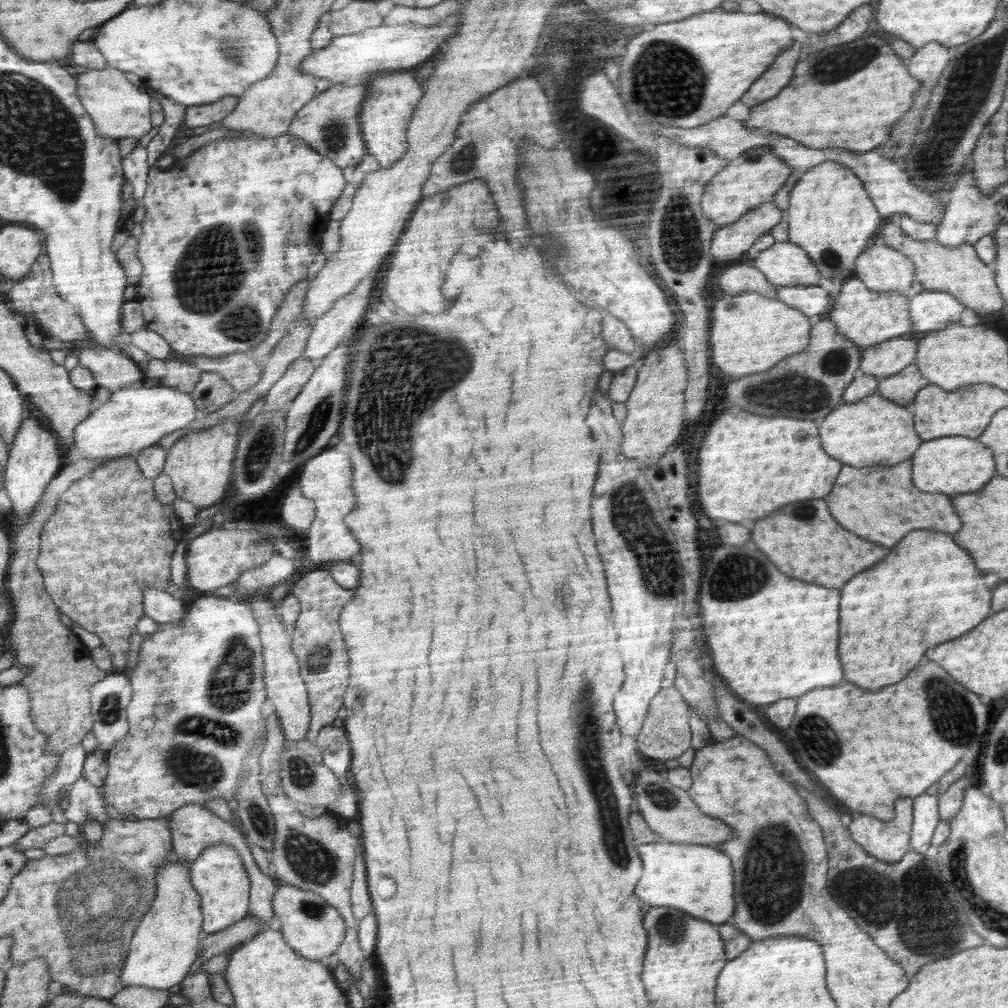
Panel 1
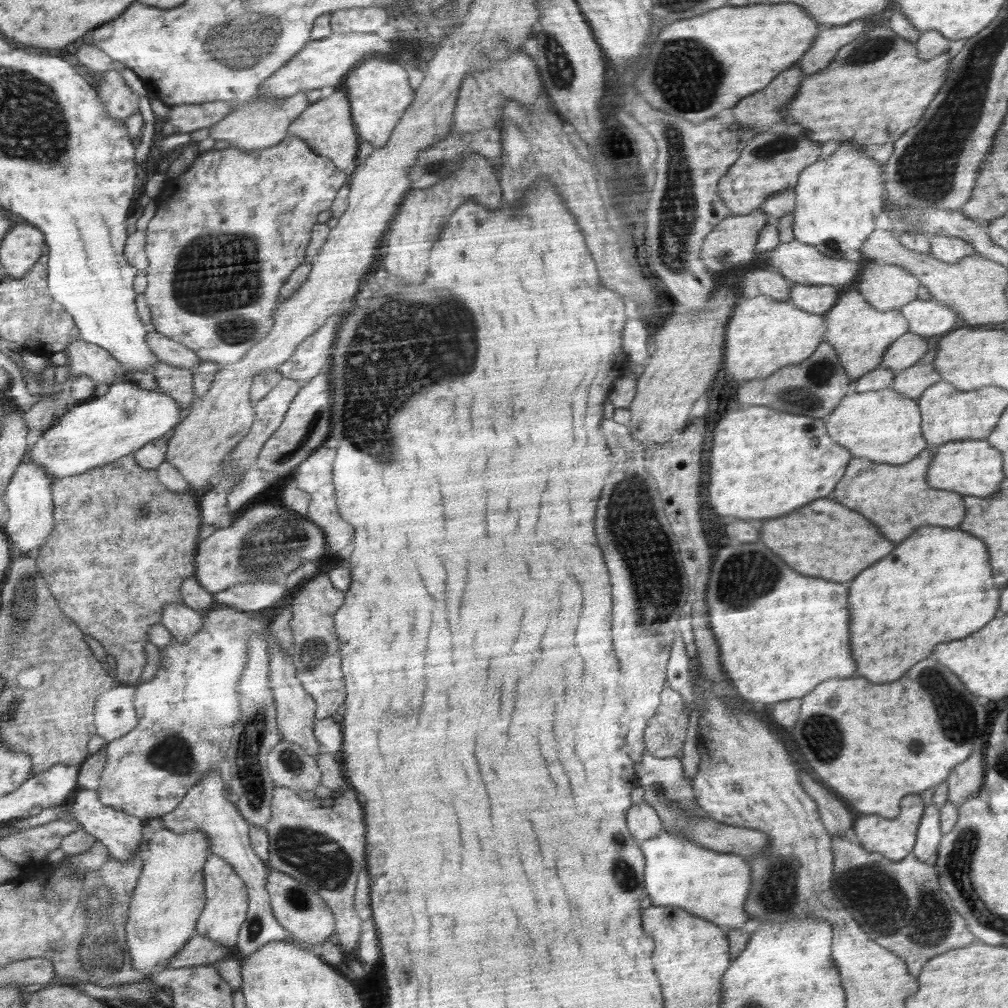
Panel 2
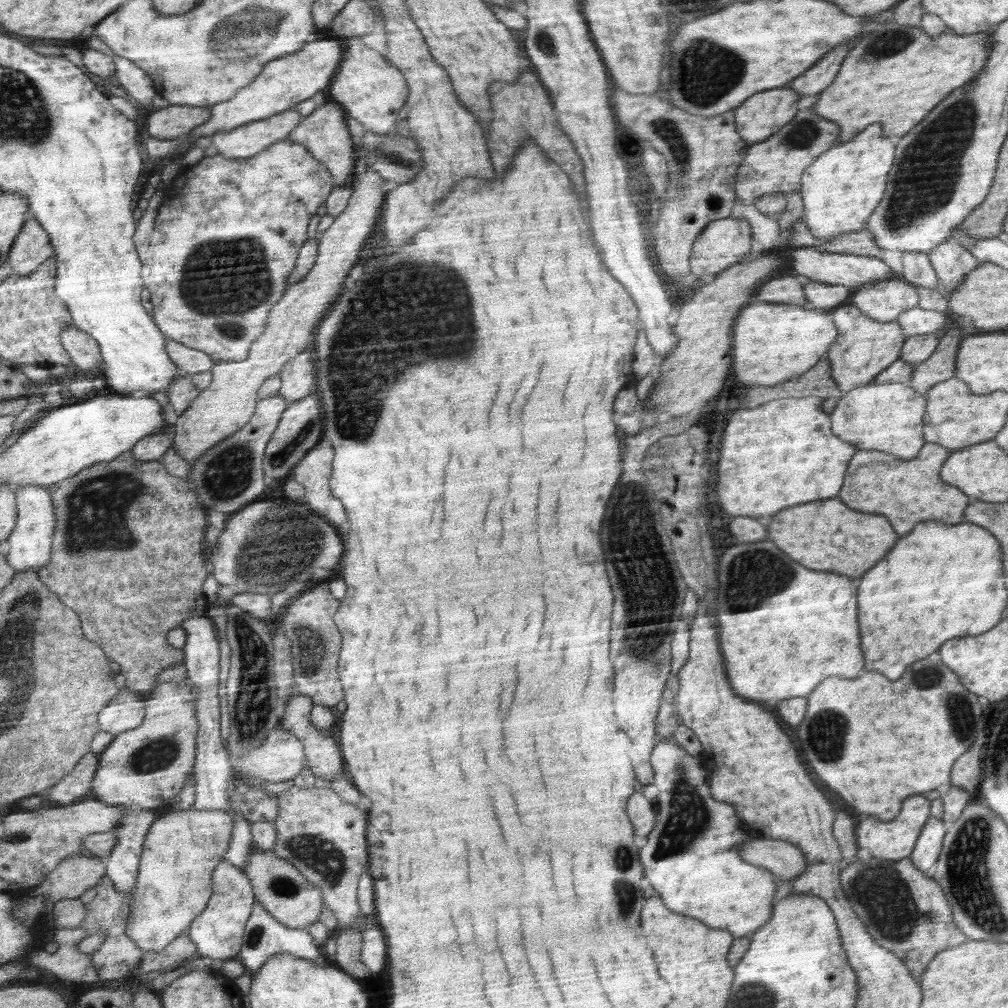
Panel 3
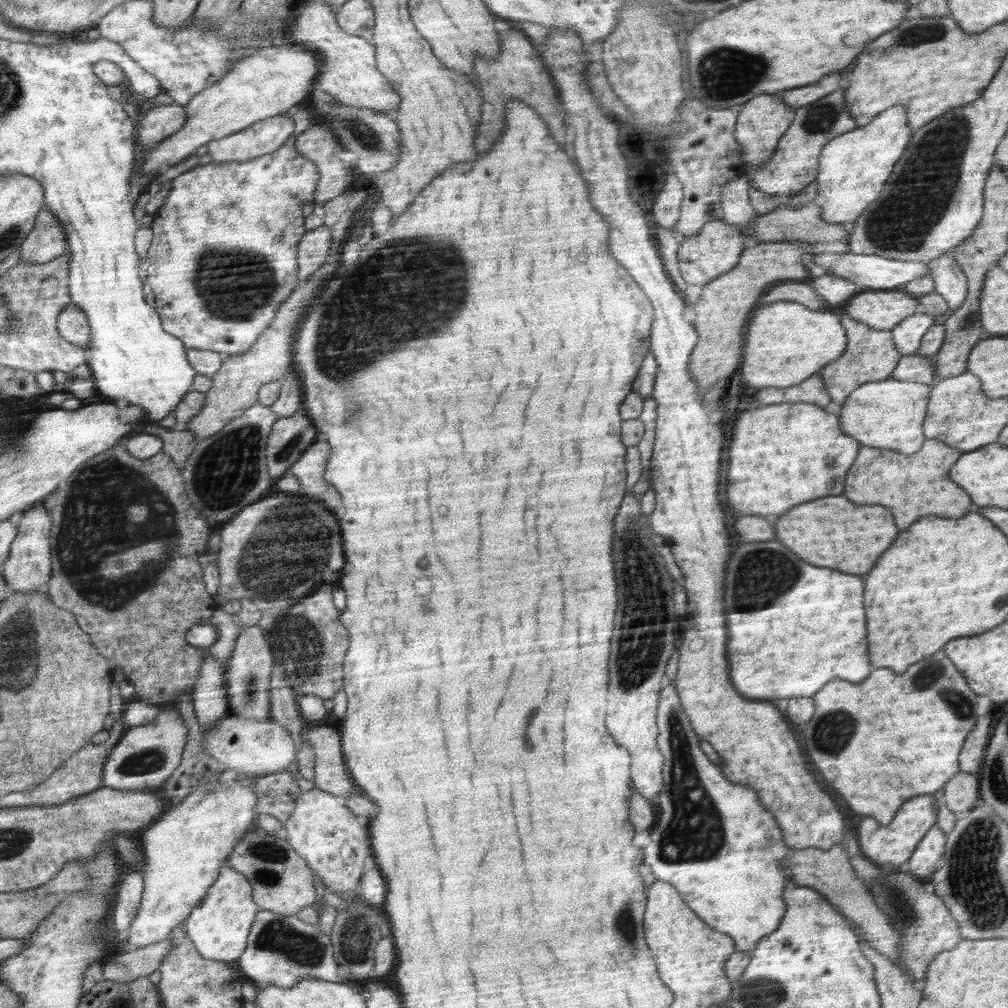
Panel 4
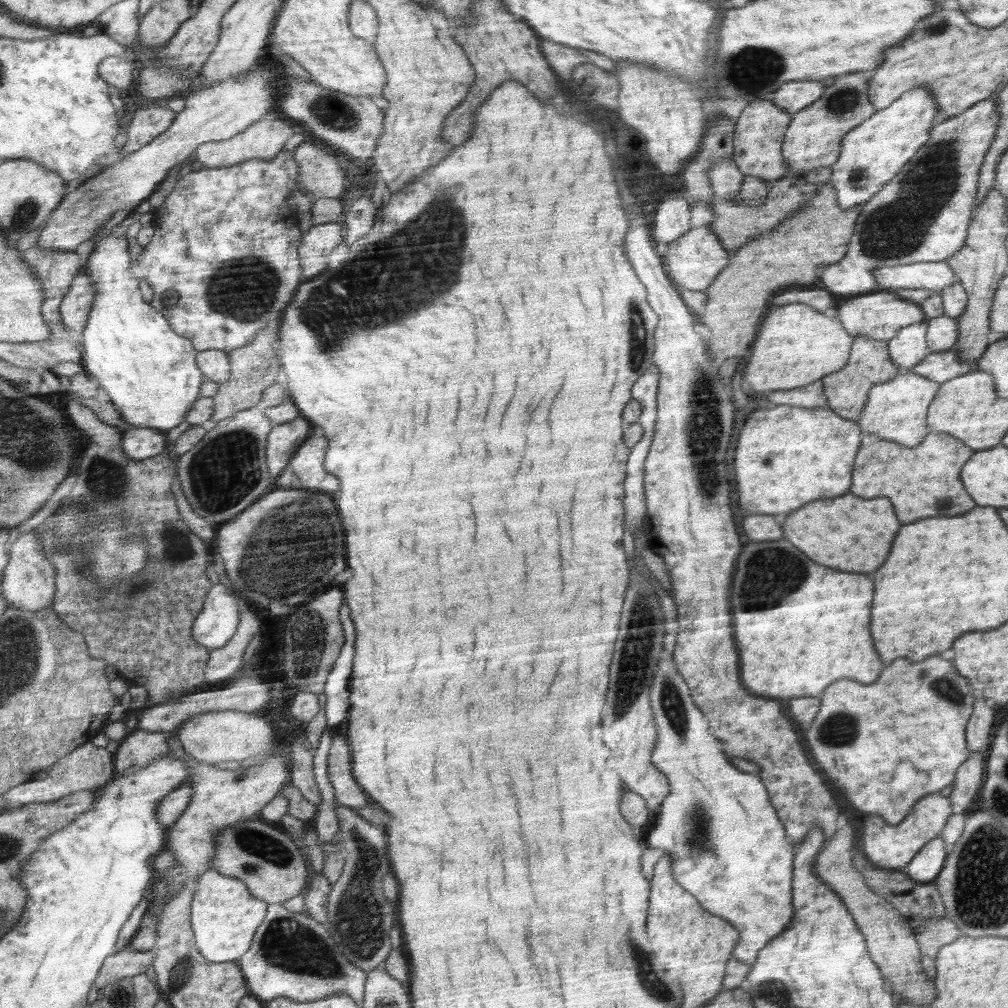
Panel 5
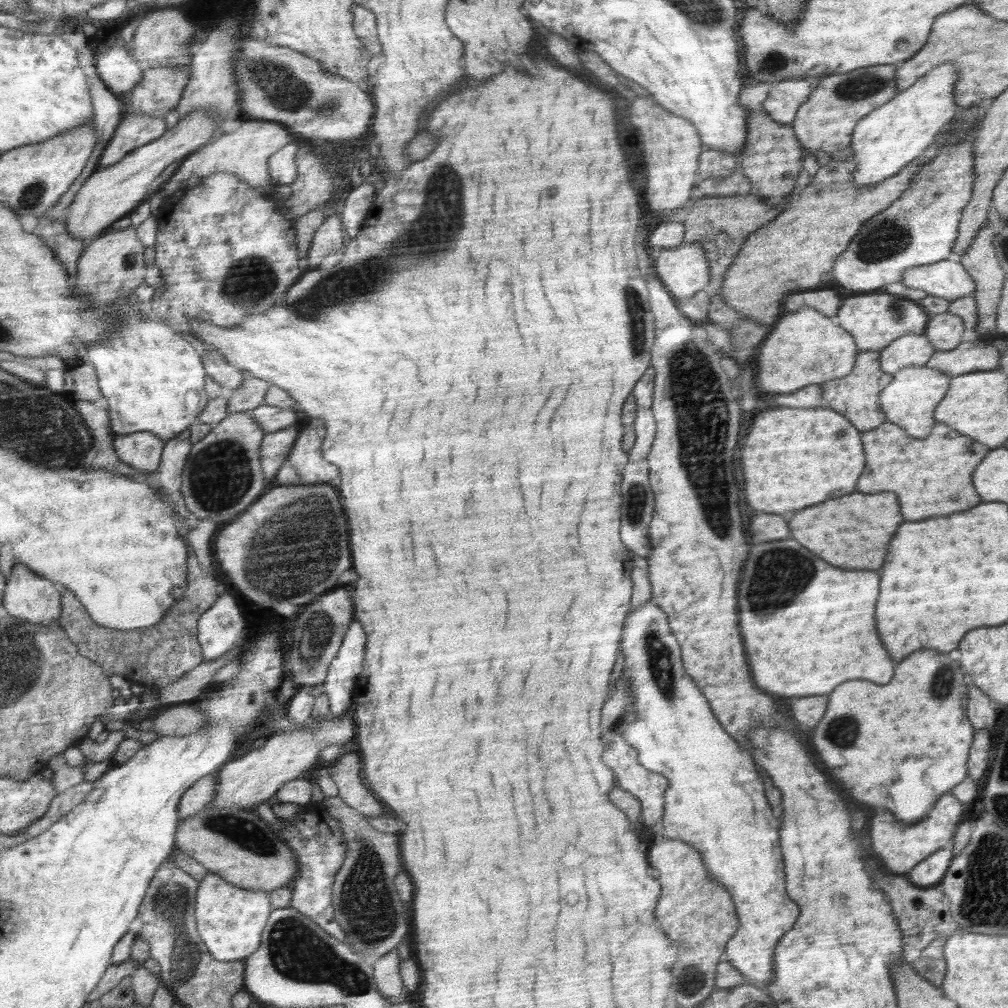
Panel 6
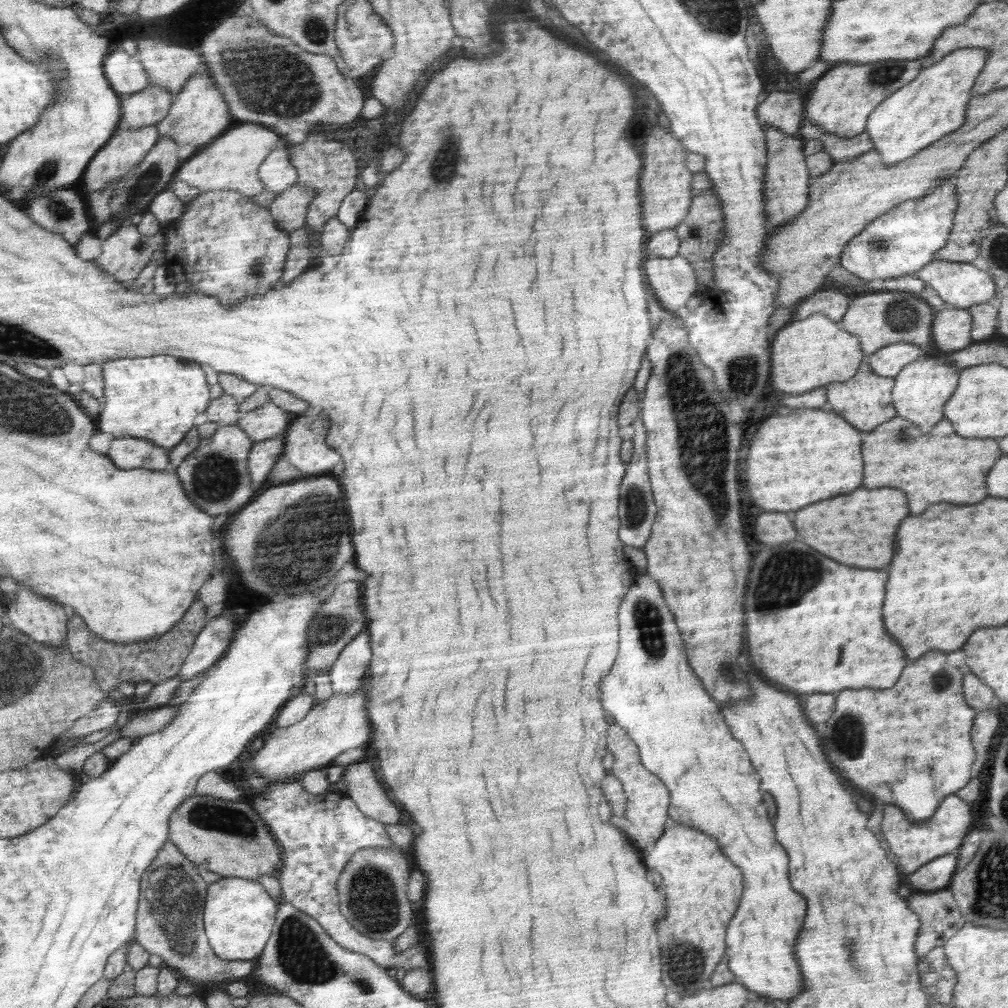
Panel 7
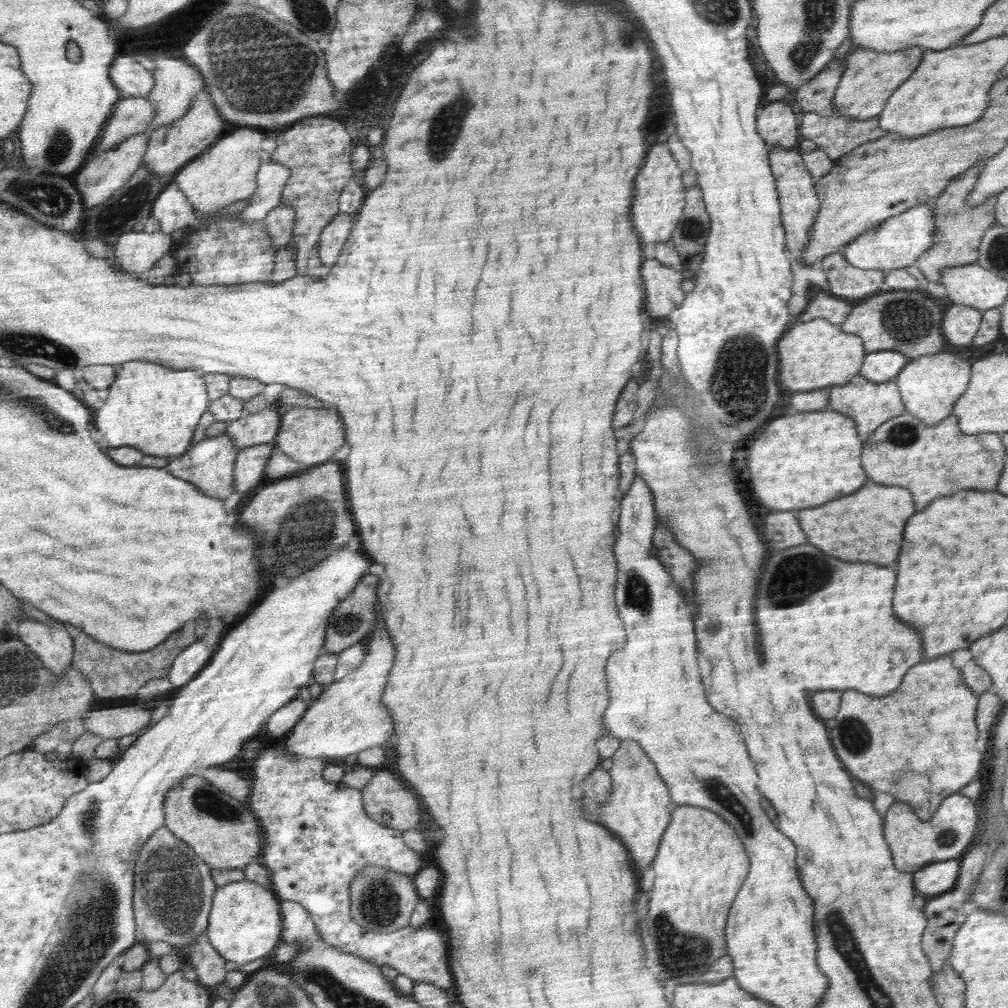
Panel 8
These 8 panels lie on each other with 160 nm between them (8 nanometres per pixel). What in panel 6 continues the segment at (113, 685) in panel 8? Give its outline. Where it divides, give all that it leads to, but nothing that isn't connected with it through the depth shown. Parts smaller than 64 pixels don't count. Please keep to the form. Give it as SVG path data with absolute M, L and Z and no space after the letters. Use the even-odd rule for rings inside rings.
M190 550L190 573L188 576L188 586L184 592L182 600L172 606L172 610L164 616L160 624L152 625L150 628L138 629L135 631L125 631L110 629L102 626L95 621L86 605L72 592L72 590L62 591L63 593L63 616L59 618L59 623L66 629L66 632L72 637L72 640L79 646L81 653L88 658L100 662L104 667L104 672L108 676L123 675L127 682L142 686L151 686L153 688L162 688L179 681L186 673L190 673L198 665L203 664L202 644L198 641L198 622L203 614L211 608L218 600L216 592L216 582L208 582L208 576L204 570L198 566L196 556L192 556L193 550Z

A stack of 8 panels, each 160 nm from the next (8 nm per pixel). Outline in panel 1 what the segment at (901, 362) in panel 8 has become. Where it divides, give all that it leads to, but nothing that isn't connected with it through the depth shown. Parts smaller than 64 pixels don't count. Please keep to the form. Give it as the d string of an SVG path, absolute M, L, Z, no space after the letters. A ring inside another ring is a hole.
M928 291L911 297L911 320L916 332L935 331L960 321L964 307L948 291Z

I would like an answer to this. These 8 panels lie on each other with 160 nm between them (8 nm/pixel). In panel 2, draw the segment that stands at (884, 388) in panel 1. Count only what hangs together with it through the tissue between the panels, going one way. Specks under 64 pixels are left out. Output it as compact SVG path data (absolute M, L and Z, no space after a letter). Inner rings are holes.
M932 345L930 352L915 365L897 372L890 388L908 395L908 398L917 399L922 394L942 380L942 374L936 369L934 363L937 361L938 347Z

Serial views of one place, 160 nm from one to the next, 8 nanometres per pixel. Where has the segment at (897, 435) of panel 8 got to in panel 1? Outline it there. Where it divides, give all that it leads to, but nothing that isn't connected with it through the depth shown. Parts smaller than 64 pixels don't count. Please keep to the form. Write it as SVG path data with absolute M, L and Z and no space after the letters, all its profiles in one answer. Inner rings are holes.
M908 459L908 462L888 468L882 466L858 468L844 465L842 468L844 474L842 472L839 474L840 482L836 482L836 490L832 490L832 494L828 494L824 502L832 506L832 514L836 514L836 518L840 518L840 522L844 522L848 530L856 530L860 538L872 538L872 542L880 542L882 546L896 546L898 540L912 530L936 530L946 534L958 532L962 522L954 514L948 496L928 492L922 494L912 486L910 480L912 464L914 463L911 459Z

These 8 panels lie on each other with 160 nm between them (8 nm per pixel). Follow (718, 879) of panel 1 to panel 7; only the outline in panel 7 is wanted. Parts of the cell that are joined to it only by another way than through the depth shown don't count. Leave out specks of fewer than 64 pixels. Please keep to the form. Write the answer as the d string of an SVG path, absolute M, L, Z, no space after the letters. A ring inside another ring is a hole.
M642 576L638 578L634 584L632 584L632 590L628 590L628 598L624 598L624 610L620 610L620 662L616 662L616 670L612 670L612 674L608 674L608 678L604 678L604 706L608 706L608 712L612 714L612 720L616 724L620 724L628 736L634 740L639 747L640 762L643 763L644 768L649 770L651 774L654 774L657 778L660 778L664 786L667 787L669 794L671 795L671 817L673 823L685 824L686 826L694 826L696 830L702 830L704 834L715 836L720 842L720 847L724 851L724 855L732 860L739 867L740 870L744 870L744 874L748 874L748 886L744 886L744 902L739 902L740 910L736 910L735 916L730 922L727 928L726 934L726 956L728 959L728 970L737 977L738 982L742 983L750 990L756 991L765 997L770 1002L774 1000L783 1000L790 1002L792 997L795 997L798 993L802 993L806 988L806 981L804 981L802 975L802 968L799 966L799 962L796 962L794 958L794 944L796 944L796 936L802 928L802 922L804 922L804 916L806 916L806 898L800 896L799 891L794 892L792 890L791 882L789 881L789 858L787 849L776 842L774 838L775 826L772 826L768 814L766 814L766 805L762 802L762 790L760 790L760 778L756 774L756 770L752 768L750 764L750 758L746 756L744 752L744 746L734 740L730 736L730 728L724 724L724 716L720 714L716 702L704 692L700 680L694 676L692 668L688 666L688 660L686 660L686 648L684 648L684 642L680 638L680 632L676 628L676 622L674 622L674 616L670 614L670 610L666 608L664 600L662 600L662 592L658 588L658 584L650 578L650 576Z

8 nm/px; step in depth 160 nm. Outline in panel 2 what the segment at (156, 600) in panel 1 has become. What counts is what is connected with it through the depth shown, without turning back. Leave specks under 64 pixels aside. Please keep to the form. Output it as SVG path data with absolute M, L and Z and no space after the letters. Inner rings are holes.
M184 603L172 604L164 608L160 622L172 637L181 643L196 636L203 625L203 615Z

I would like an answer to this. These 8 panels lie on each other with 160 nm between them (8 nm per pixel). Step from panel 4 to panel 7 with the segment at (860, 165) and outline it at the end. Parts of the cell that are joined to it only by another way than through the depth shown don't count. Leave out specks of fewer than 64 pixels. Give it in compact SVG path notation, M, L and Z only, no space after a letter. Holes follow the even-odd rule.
M964 48L952 51L932 66L920 70L919 76L884 101L870 114L866 134L874 141L873 148L882 154L883 162L906 161L927 146L954 133L966 122L966 110L973 97L972 88L991 51L985 48Z

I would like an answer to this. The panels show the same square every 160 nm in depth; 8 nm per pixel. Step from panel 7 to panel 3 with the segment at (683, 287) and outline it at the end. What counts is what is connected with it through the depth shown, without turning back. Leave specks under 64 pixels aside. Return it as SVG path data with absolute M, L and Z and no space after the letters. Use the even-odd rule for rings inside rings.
M732 218L712 221L703 229L703 234L695 241L690 258L691 272L697 277L708 280L718 273L730 269L732 265L744 260L750 252L750 225L746 219Z

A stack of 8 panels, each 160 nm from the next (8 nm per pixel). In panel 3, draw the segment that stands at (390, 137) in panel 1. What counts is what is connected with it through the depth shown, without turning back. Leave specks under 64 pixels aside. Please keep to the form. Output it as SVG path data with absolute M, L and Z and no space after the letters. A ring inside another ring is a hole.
M329 31L319 36L337 37L343 42L342 64L339 65L334 80L326 89L328 99L344 106L348 116L356 119L365 130L374 134L386 134L396 122L396 114L402 106L405 106L408 98L409 86L406 86L402 71L389 63L376 50L366 46L360 37L333 36Z

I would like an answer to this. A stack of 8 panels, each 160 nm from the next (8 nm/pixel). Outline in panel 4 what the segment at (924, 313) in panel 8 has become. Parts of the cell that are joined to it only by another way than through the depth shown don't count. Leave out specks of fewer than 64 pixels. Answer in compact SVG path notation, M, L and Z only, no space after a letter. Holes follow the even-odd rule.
M900 289L872 290L858 294L848 304L846 312L856 322L870 325L874 329L895 329L902 321L906 321L916 310L914 296Z

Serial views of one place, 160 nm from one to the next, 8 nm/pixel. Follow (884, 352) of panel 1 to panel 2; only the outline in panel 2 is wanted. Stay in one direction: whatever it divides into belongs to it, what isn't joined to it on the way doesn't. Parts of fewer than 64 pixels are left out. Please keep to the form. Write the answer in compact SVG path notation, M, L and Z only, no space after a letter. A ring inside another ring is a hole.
M909 331L894 342L887 352L880 366L899 372L910 368L916 362L921 361L930 352L933 343L929 338L914 334Z

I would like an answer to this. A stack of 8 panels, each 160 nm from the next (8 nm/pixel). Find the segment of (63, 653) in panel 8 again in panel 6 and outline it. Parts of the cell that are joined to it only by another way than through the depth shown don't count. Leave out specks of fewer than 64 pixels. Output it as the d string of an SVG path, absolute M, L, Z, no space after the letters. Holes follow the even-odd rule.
M18 563L13 567L3 605L10 615L47 627L63 616L62 588L58 588L58 584L54 580L48 580L48 578L36 574L35 570L28 565Z

